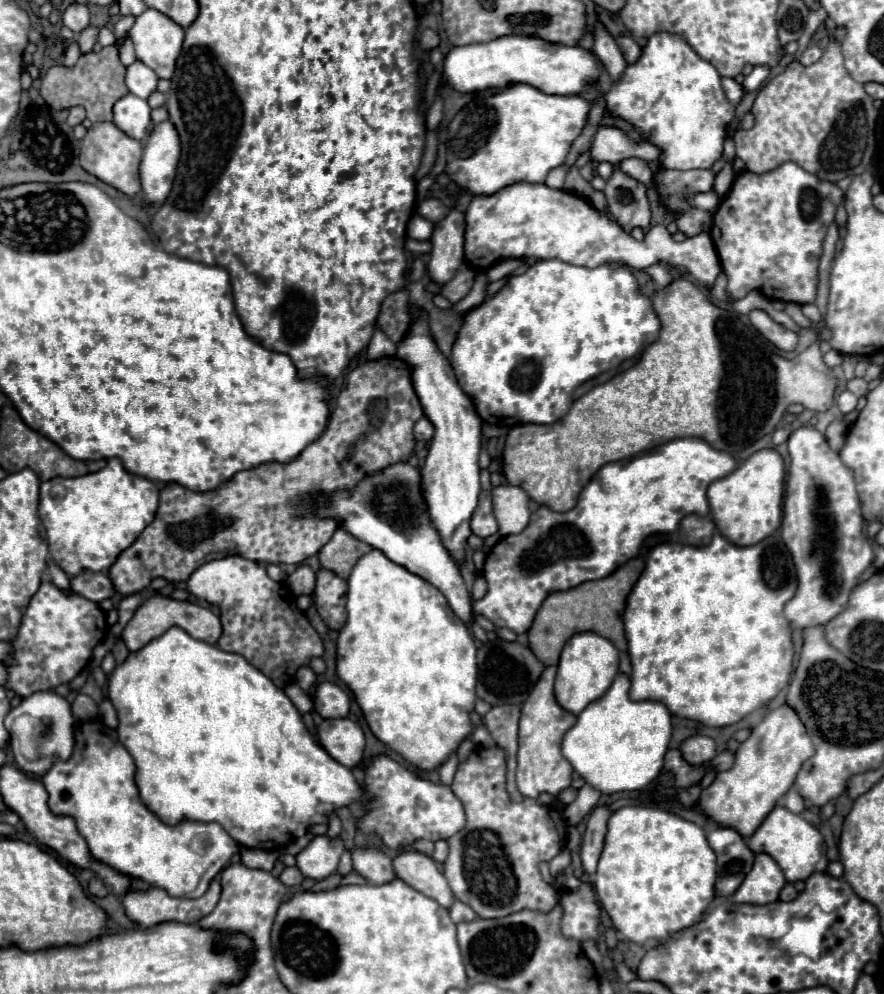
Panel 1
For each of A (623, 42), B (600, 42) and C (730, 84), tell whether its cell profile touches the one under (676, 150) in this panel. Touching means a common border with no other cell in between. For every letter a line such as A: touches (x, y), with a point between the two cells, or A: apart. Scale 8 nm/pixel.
A: touches (638, 57)
B: touches (620, 73)
C: touches (724, 94)

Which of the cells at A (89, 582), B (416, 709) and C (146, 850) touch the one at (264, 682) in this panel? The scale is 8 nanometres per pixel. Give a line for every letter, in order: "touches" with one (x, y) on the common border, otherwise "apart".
A: apart
B: apart
C: touches (155, 813)

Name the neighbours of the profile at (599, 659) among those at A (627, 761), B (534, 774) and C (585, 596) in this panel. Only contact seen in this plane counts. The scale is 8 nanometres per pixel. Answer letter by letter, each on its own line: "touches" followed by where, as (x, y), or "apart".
A: touches (600, 697)
B: touches (555, 696)
C: touches (588, 631)

